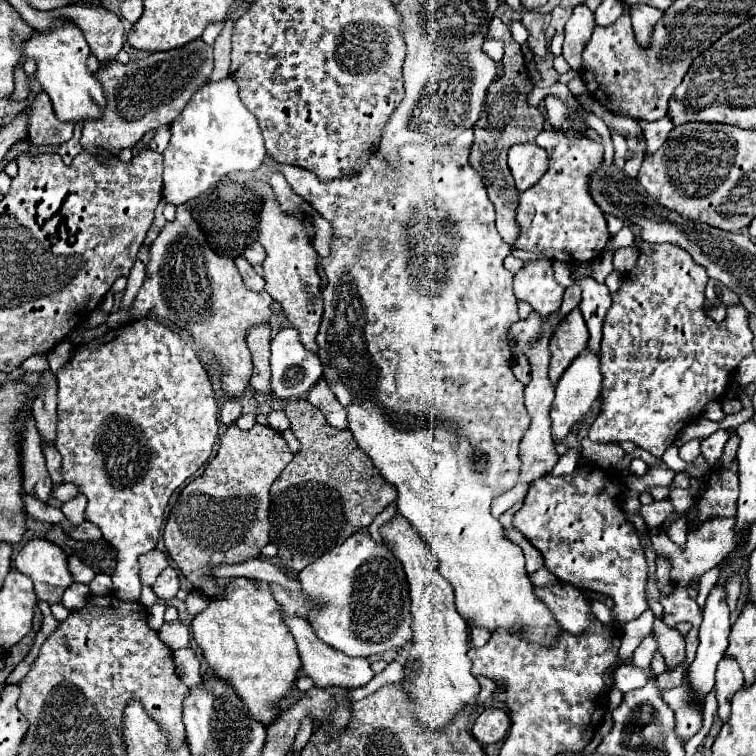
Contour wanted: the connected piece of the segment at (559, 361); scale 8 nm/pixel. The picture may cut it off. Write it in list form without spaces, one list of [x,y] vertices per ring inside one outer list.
[[[579,307],[563,317],[563,321],[553,331],[553,339],[549,341],[551,363],[549,363],[549,379],[557,383],[561,373],[571,365],[571,361],[587,347],[589,331]]]

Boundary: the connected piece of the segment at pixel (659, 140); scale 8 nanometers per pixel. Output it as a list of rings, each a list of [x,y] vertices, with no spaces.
[[[665,115],[665,119],[659,119],[659,121],[653,121],[653,123],[641,121],[639,125],[641,125],[643,135],[645,135],[645,139],[647,139],[647,151],[649,151],[649,153],[657,151],[657,149],[665,143],[669,131],[673,129],[673,121],[669,119],[669,115]]]

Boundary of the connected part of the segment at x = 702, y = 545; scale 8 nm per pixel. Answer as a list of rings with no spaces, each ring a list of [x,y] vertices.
[[[715,517],[715,519],[709,519],[705,521],[701,527],[697,529],[691,529],[689,535],[687,535],[687,543],[685,547],[679,547],[675,545],[667,533],[661,529],[661,527],[655,527],[651,529],[651,543],[653,543],[653,549],[659,557],[665,557],[669,559],[669,565],[671,565],[671,579],[673,579],[673,585],[675,587],[689,587],[689,583],[695,579],[695,577],[701,577],[705,571],[717,567],[725,555],[729,555],[735,547],[737,547],[737,539],[735,539],[735,519],[733,517]]]

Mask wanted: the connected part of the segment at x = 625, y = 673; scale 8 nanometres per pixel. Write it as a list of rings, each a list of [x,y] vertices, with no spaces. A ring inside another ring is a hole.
[[[621,665],[613,673],[613,681],[615,681],[617,689],[621,689],[623,693],[627,693],[627,691],[643,687],[647,683],[649,675],[653,675],[653,671],[643,671],[639,667],[635,667],[635,665]]]

